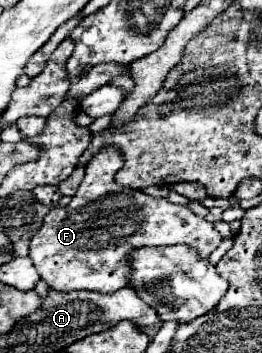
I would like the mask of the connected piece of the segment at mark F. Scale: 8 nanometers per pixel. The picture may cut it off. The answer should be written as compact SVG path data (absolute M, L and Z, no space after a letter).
M114 147L102 149L86 167L86 177L82 179L76 195L66 207L54 207L46 217L38 233L30 239L30 259L34 261L40 279L48 283L52 291L98 291L98 293L114 293L126 285L130 285L130 251L146 247L146 245L188 245L198 251L198 255L208 257L220 243L222 237L212 223L204 217L194 215L184 205L174 205L162 197L150 197L144 191L126 189L114 183L116 171L122 167L122 155Z

